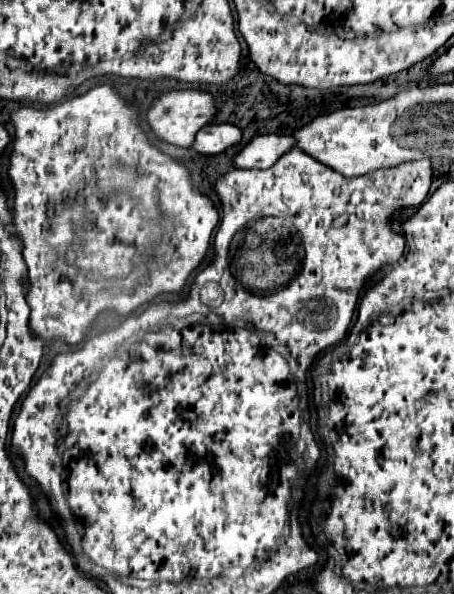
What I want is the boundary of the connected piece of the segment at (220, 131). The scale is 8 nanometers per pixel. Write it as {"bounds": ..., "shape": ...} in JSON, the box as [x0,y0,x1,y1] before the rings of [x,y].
{"bounds":[193,125,243,155],"shape":[[[207,125],[205,129],[201,129],[201,133],[197,133],[197,139],[193,143],[193,149],[199,153],[207,153],[207,155],[217,155],[227,151],[229,147],[239,145],[243,137],[243,131],[235,125]]]}

